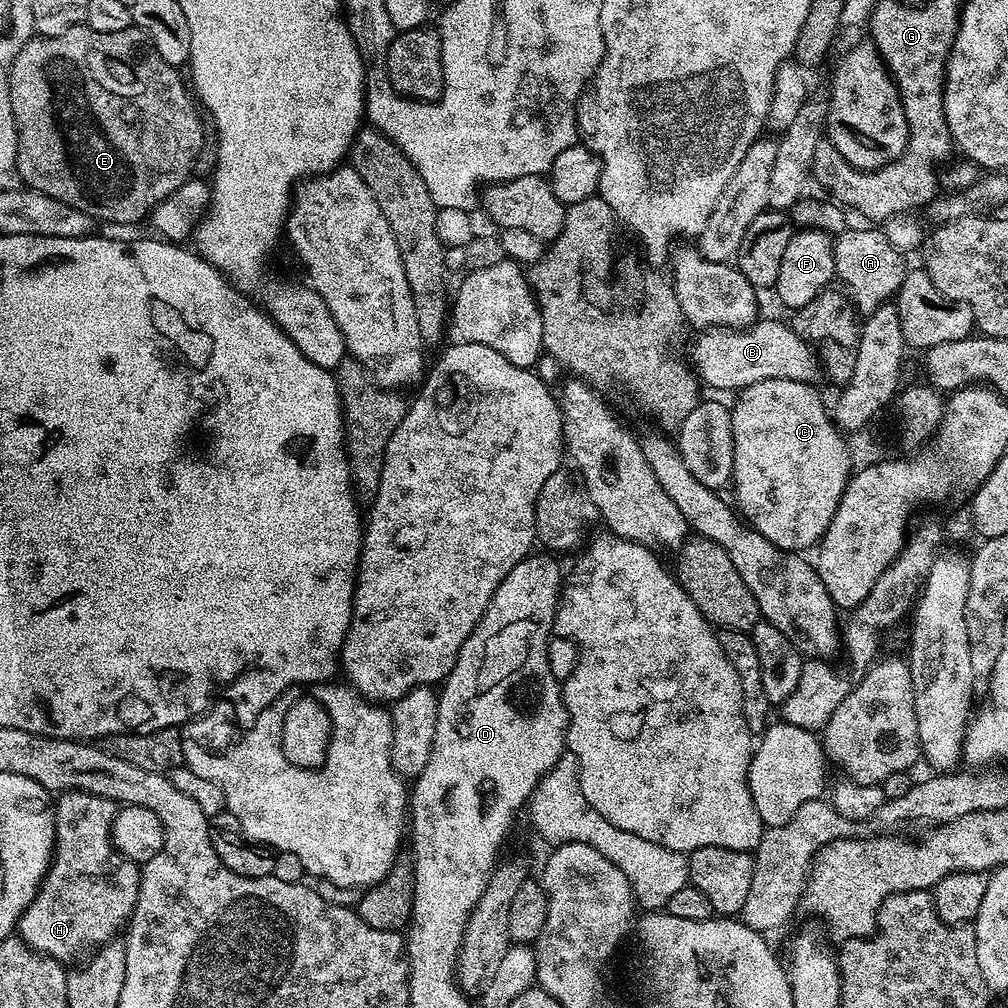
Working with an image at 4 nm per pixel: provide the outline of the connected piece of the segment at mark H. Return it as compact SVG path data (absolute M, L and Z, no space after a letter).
M62 792L55 797L54 815L56 817L56 845L52 847L52 862L48 866L48 872L44 875L44 880L40 884L40 889L34 894L34 898L30 902L30 906L26 906L26 910L22 914L18 925L18 936L23 943L27 944L33 952L39 952L41 956L51 956L52 959L59 962L72 960L75 956L83 957L85 954L91 953L93 949L101 944L107 944L109 940L117 935L116 932L125 927L132 918L132 911L136 905L138 898L138 890L140 889L140 868L132 860L126 857L112 845L112 823L118 811L117 801L107 796L95 796L94 794L86 794L85 792Z

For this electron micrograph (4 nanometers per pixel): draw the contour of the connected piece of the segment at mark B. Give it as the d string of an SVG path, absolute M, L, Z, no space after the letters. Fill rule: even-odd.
M764 318L757 319L756 323L751 324L748 328L705 328L699 333L700 336L696 341L691 341L690 344L690 364L694 369L701 385L708 388L721 388L722 390L730 390L735 393L746 386L754 386L754 382L766 382L770 378L786 378L790 382L802 382L803 384L815 385L816 379L821 379L822 365L818 359L817 353L814 351L813 345L809 341L803 340L802 337L793 330L791 323L780 320L764 320Z

